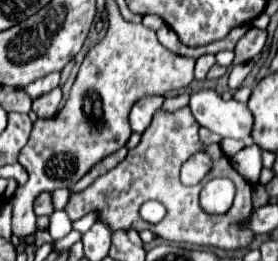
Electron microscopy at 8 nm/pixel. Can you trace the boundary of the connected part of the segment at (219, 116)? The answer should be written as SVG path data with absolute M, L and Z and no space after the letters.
M203 89L191 95L189 109L197 123L209 131L221 137L249 141L253 115L245 103L237 103L235 99L223 101L213 89Z

